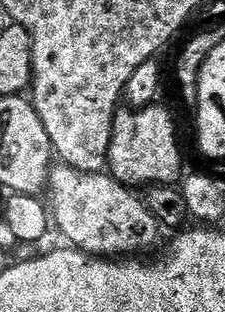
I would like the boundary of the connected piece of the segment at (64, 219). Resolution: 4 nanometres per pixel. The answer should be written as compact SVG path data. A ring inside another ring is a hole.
M59 164L47 175L46 194L51 201L49 214L54 229L56 226L63 233L68 247L85 254L104 260L137 256L151 249L161 233L161 225L146 210L144 199L116 181L110 173L81 173L74 165Z

